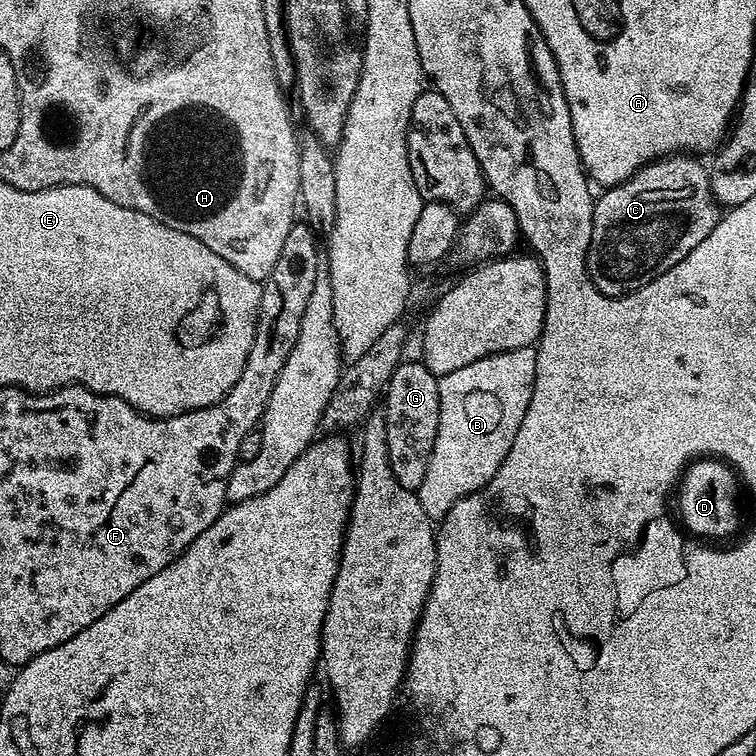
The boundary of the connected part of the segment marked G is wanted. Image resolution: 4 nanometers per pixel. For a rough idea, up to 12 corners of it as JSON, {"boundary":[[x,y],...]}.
{"boundary":[[405,359],[382,407],[390,470],[416,493],[426,478],[440,399],[437,376]]}

